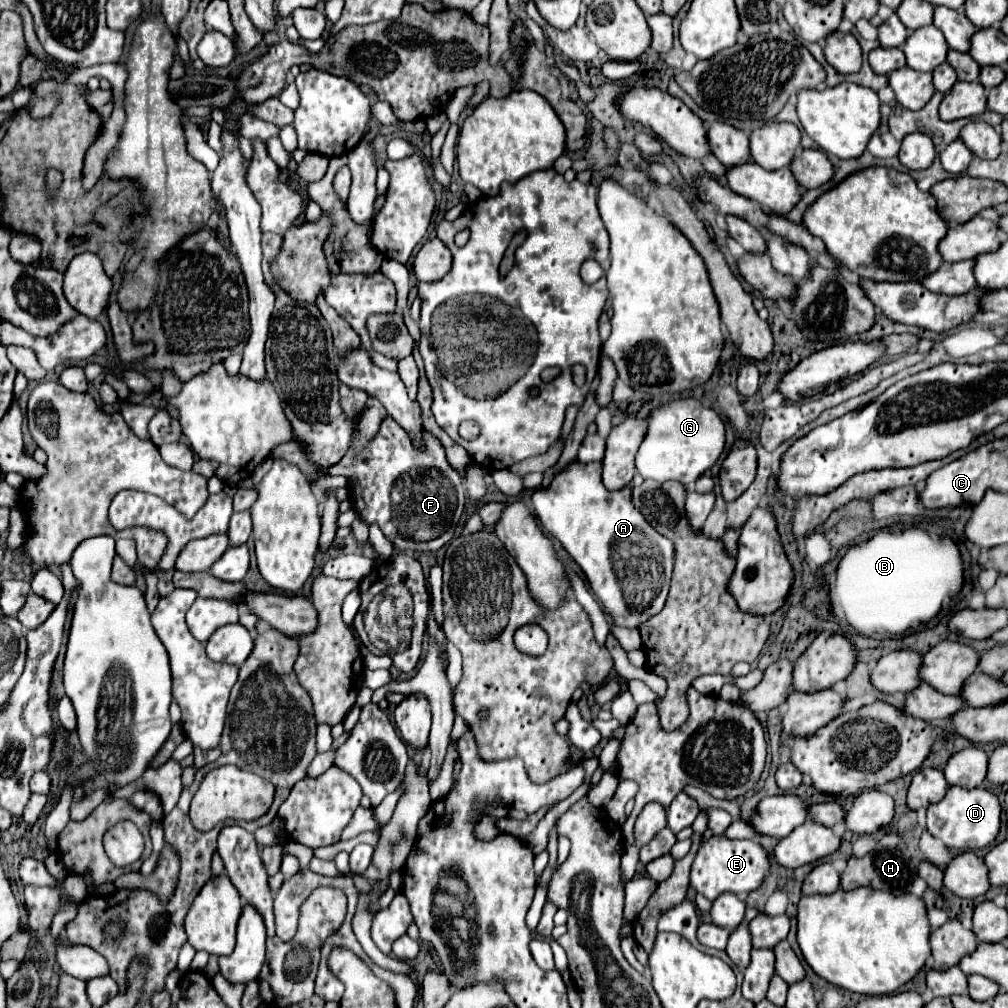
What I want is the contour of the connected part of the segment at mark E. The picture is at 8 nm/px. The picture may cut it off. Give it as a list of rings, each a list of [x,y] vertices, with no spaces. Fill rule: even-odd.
[[[711,836],[697,852],[695,862],[691,866],[691,888],[703,894],[707,900],[715,900],[723,892],[753,892],[761,886],[763,878],[769,870],[767,852],[753,840],[737,840],[731,842],[723,836]]]

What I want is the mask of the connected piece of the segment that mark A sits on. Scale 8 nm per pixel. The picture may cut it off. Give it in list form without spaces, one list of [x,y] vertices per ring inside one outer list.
[[[571,462],[553,478],[547,488],[537,488],[531,494],[531,504],[543,528],[553,534],[569,552],[569,556],[579,564],[579,568],[589,580],[593,594],[599,598],[601,606],[611,614],[615,624],[637,628],[641,622],[645,622],[663,608],[675,564],[673,542],[657,534],[657,530],[653,530],[653,526],[635,508],[631,500],[631,486],[611,492],[601,484],[601,462]]]

